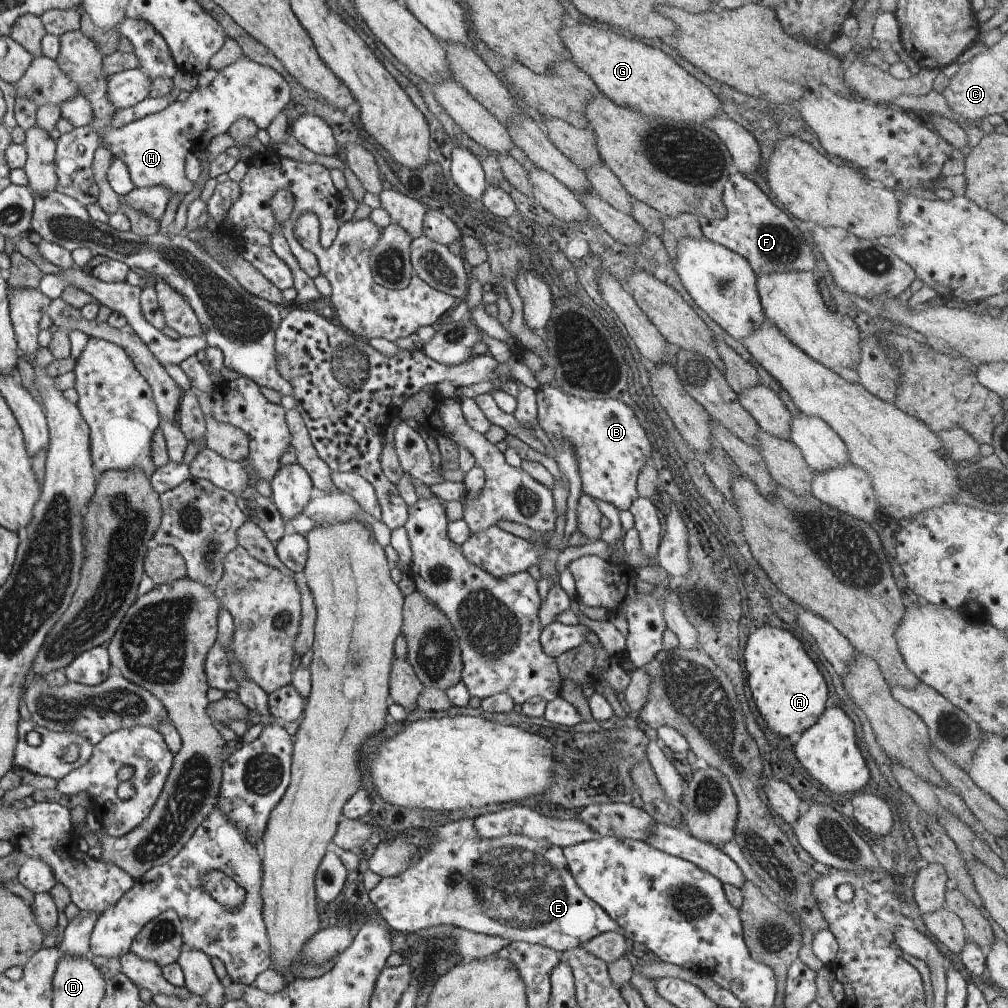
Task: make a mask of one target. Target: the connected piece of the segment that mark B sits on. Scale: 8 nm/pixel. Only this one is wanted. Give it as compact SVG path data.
M549 385L541 386L536 392L537 420L550 441L556 436L566 436L572 442L585 495L604 500L618 510L629 510L639 498L638 476L648 465L652 452L650 440L634 410L612 398L584 400Z

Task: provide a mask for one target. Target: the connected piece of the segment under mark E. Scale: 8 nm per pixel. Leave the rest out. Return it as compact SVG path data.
M464 818L434 828L434 836L430 836L432 842L426 844L428 848L420 854L418 861L402 874L382 879L369 892L371 902L390 927L406 934L430 926L452 924L474 933L500 936L511 943L538 944L558 954L583 946L604 932L624 935L622 928L618 928L618 924L576 885L560 846L554 846L546 838L535 840L522 834L488 840L478 836L474 822L472 818Z

